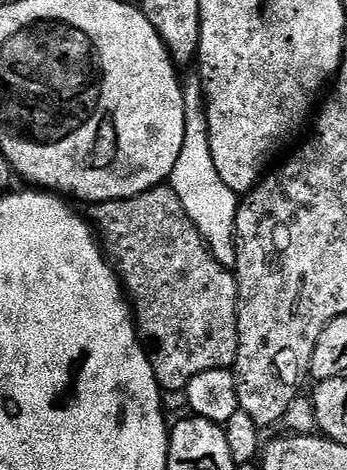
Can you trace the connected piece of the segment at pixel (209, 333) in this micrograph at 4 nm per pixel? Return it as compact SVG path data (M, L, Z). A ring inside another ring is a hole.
M163 183L154 189L149 189L140 195L129 197L123 201L103 201L95 204L93 209L93 224L100 230L101 240L105 242L108 249L108 244L110 244L111 250L109 249L109 252L112 254L112 257L112 252L114 252L115 258L113 257L113 260L116 262L117 272L124 278L125 288L132 294L132 312L136 318L141 340L144 342L150 354L150 362L154 368L154 374L158 377L159 386L166 391L169 391L169 389L182 391L185 390L186 385L193 377L200 375L200 371L230 369L238 354L238 283L233 272L227 266L221 265L210 254L210 248L204 243L200 231L196 231L192 219L188 219L188 215L184 211L184 203L180 203L176 191L171 189L169 184Z

